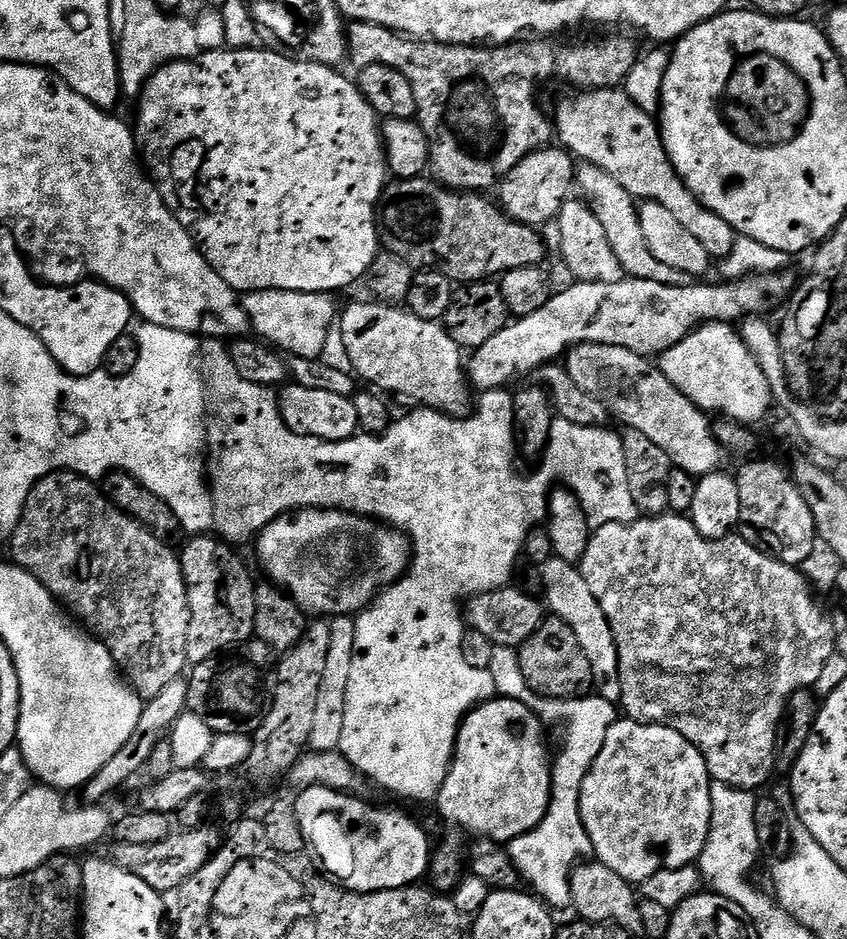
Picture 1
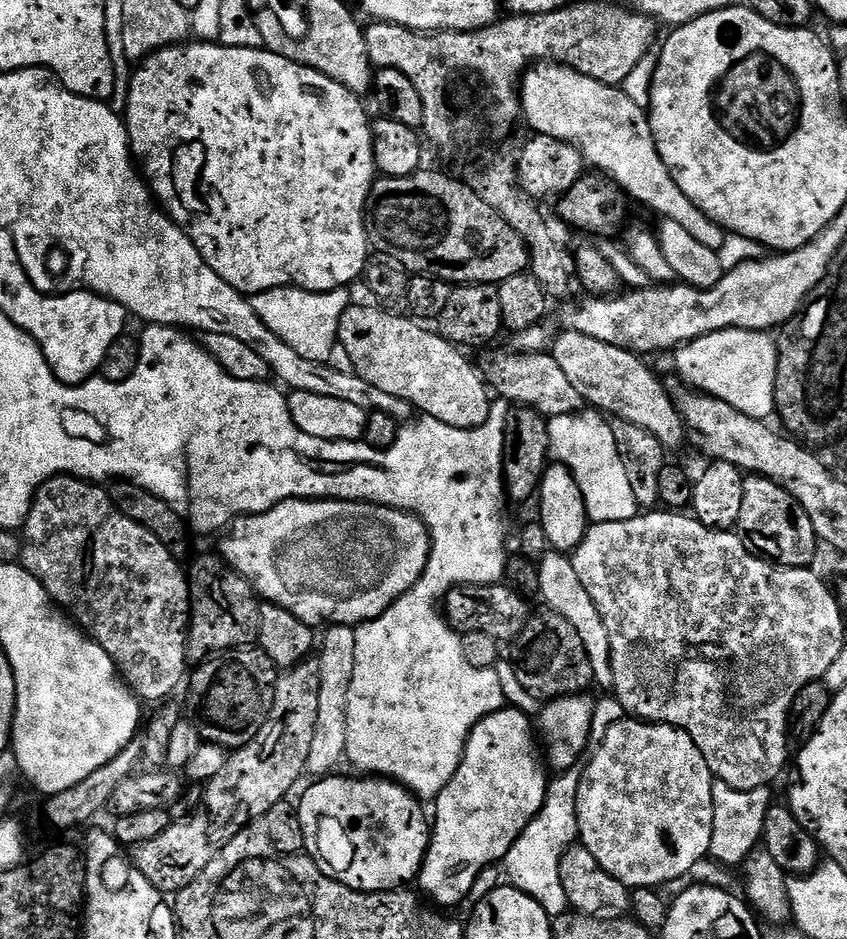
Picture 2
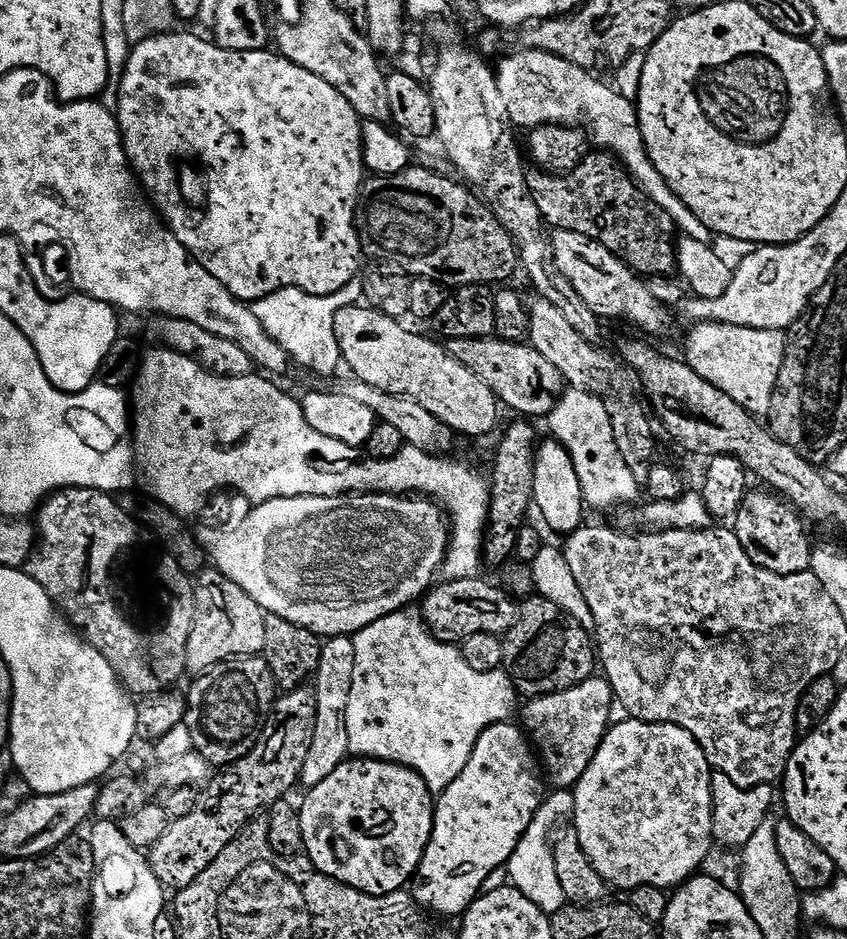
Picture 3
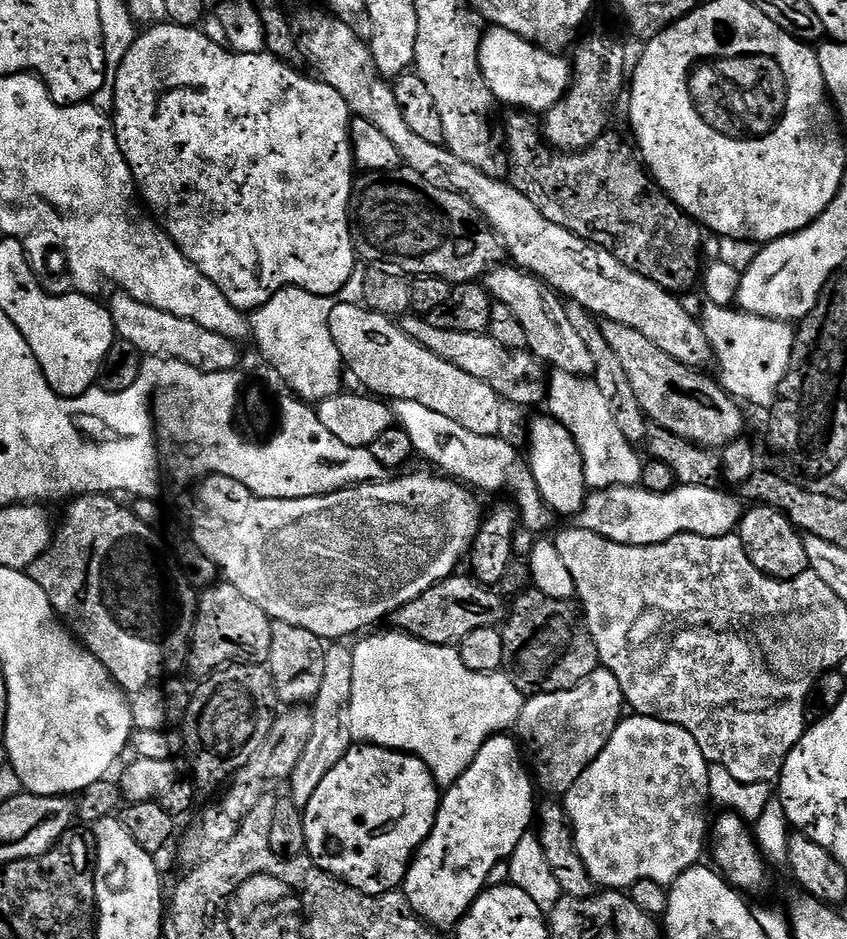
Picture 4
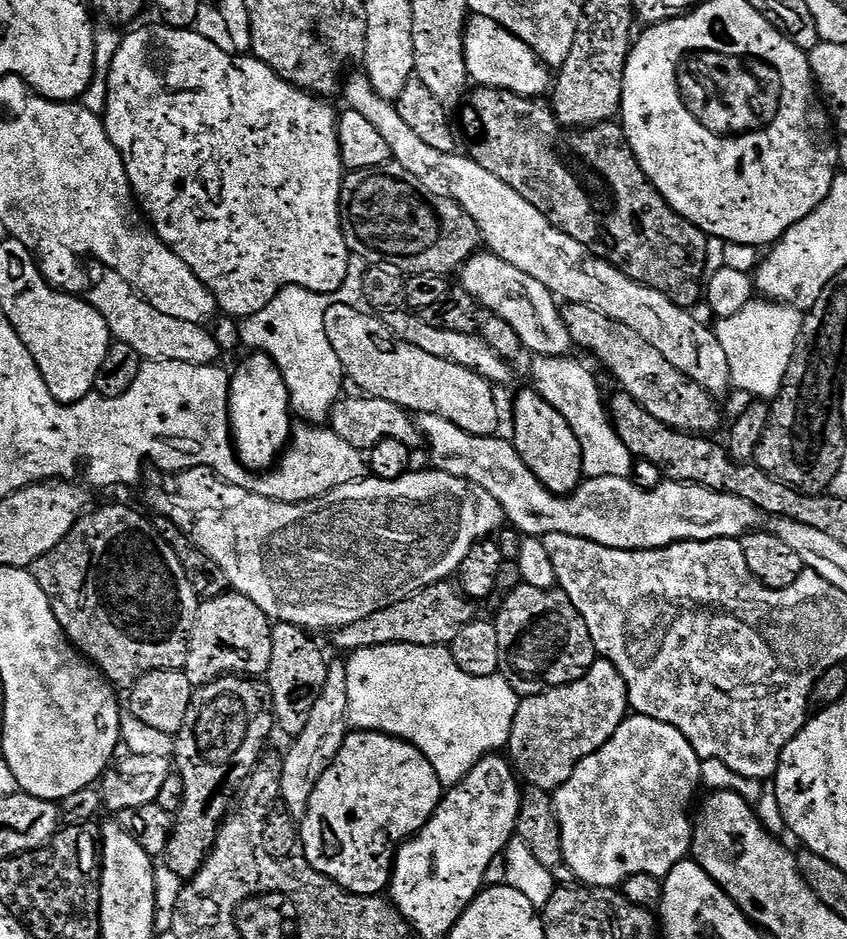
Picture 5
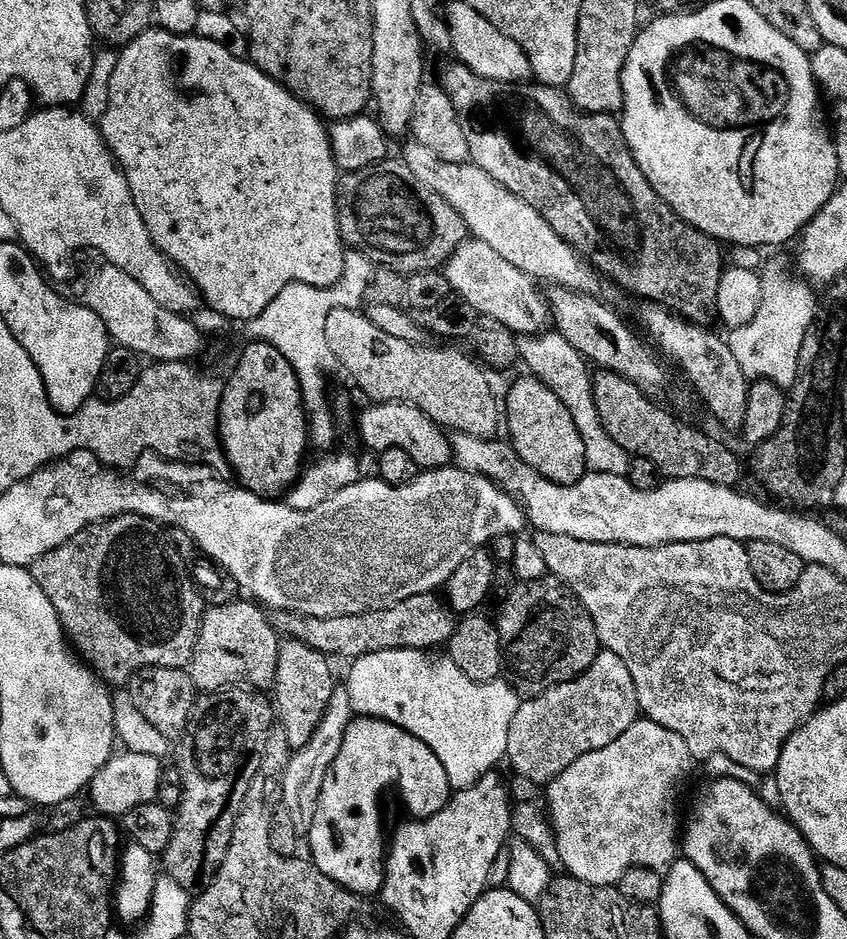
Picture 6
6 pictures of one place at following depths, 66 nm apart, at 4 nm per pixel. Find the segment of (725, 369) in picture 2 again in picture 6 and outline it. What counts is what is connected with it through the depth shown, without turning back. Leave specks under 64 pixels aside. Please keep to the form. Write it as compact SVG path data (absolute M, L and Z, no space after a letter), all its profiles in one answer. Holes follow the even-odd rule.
M769 263L762 272L764 293L762 294L762 302L760 303L758 314L754 314L754 318L746 326L735 329L735 331L733 331L731 335L727 337L727 341L728 345L730 346L730 350L734 350L734 358L738 358L738 366L742 366L742 370L749 378L752 380L767 380L769 384L776 384L779 388L787 390L792 388L794 386L794 382L796 381L796 375L798 374L798 354L802 350L802 342L806 338L806 330L811 326L812 320L816 317L818 300L817 297L812 297L811 290L813 291L813 289L809 287L809 285L805 283L803 279L795 278L796 280L791 280L790 277L784 276L784 268L782 265L771 264L772 263Z

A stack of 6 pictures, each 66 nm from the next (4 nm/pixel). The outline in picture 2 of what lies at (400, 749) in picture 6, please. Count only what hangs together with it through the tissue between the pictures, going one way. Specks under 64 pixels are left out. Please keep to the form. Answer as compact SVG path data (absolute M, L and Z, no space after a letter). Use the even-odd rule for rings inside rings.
M340 775L317 779L298 800L307 855L322 874L356 892L390 892L411 885L419 877L430 839L425 805L394 780Z

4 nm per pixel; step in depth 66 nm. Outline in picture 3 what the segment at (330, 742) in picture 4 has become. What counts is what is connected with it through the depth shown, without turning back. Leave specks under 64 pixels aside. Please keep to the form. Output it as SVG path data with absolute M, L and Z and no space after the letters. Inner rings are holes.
M329 636L320 645L318 670L314 677L318 722L314 722L314 742L310 742L310 754L302 765L300 784L305 789L318 786L318 782L330 778L338 766L349 759L346 734L346 706L350 706L350 686L354 678L354 639L351 636Z

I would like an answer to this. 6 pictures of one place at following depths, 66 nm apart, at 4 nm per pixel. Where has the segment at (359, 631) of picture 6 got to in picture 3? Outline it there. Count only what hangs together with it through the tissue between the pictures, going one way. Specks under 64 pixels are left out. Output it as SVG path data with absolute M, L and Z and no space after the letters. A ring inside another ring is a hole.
M462 578L444 580L429 588L419 605L419 615L425 628L432 633L435 640L441 640L443 644L462 642L470 638L470 634L494 634L503 637L514 626L518 604L507 596L503 588L492 584L487 584L484 578Z

